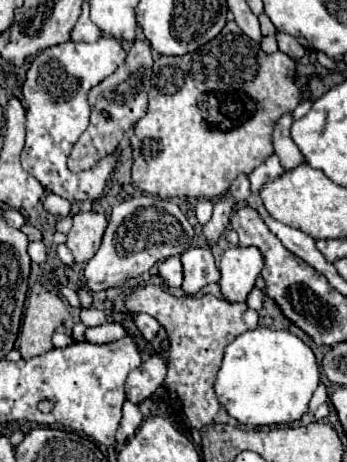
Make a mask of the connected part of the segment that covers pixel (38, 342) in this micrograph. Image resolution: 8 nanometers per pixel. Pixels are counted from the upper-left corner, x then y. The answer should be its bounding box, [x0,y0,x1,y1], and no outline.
[19,284,71,360]

